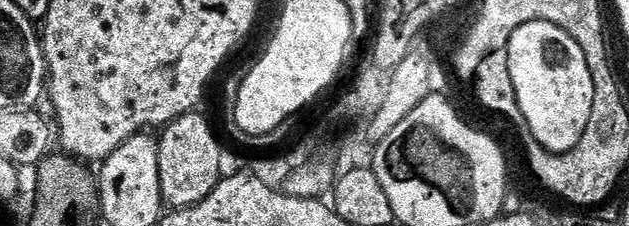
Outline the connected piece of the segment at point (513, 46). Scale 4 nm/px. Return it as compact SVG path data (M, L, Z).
M533 22L520 24L516 32L512 32L510 43L506 45L508 68L512 72L512 84L516 84L516 100L520 104L520 112L525 129L530 129L529 137L540 143L548 154L567 154L576 144L580 144L580 136L584 136L584 128L588 128L588 116L592 116L594 88L592 72L588 68L588 60L584 60L584 48L564 32L564 28L556 28L556 24Z

